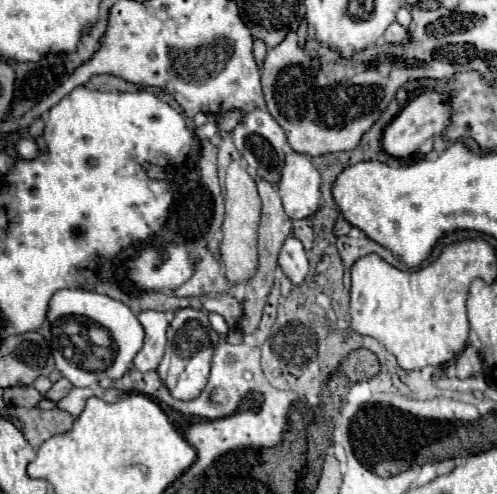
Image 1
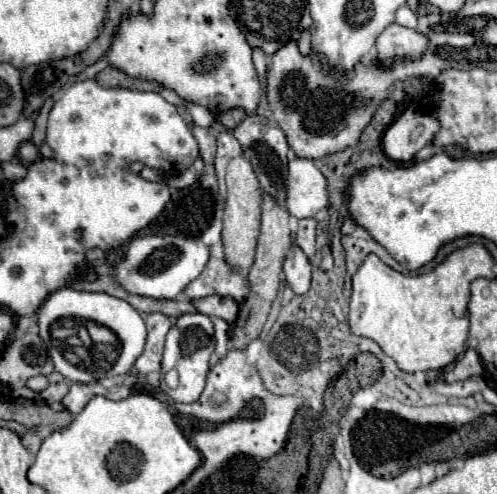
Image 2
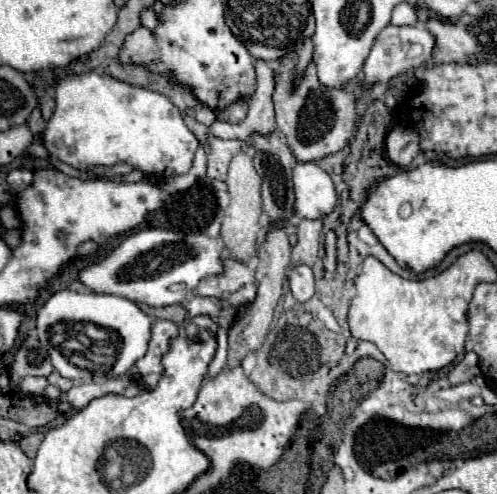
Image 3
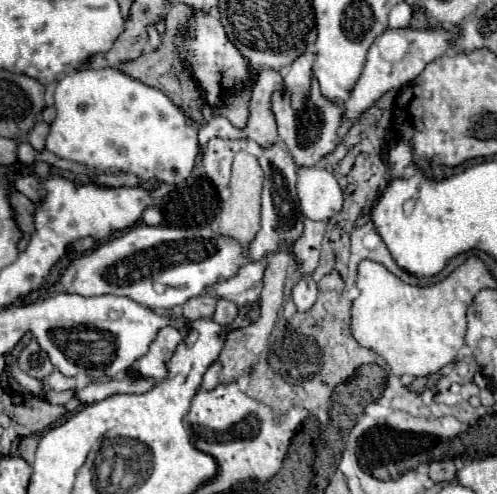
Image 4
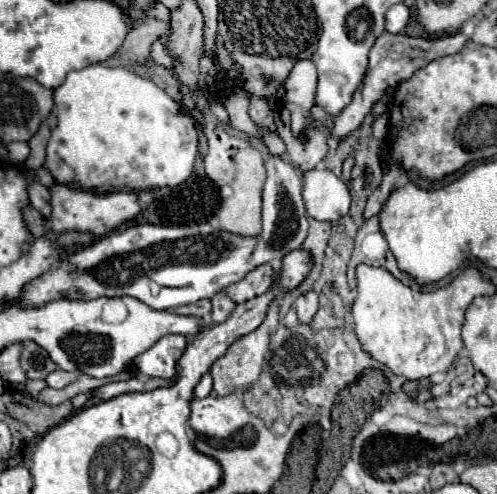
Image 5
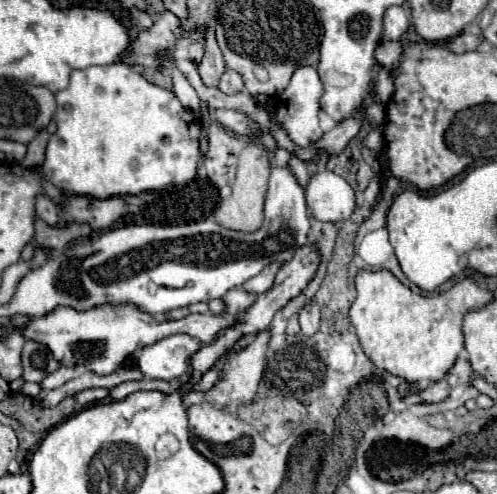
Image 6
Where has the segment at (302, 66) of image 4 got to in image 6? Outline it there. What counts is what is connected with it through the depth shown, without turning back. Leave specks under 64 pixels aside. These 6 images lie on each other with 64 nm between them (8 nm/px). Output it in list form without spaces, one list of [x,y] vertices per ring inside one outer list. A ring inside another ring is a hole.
[[[300,66],[292,74],[292,80],[286,86],[286,90],[282,92],[280,100],[276,102],[276,108],[272,108],[272,106],[268,108],[270,116],[278,122],[278,126],[282,126],[288,132],[290,140],[300,148],[310,146],[312,142],[320,140],[324,134],[318,126],[318,110],[320,110],[318,100],[320,100],[320,96],[322,96],[322,82],[316,74],[316,68],[314,66]]]

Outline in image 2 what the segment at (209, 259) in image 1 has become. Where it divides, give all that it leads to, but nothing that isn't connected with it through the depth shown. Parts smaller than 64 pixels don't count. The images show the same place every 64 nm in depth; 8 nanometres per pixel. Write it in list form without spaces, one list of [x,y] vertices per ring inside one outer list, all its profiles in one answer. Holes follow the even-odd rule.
[[[212,254],[204,272],[192,284],[188,284],[188,288],[184,288],[184,294],[190,300],[218,294],[218,296],[230,296],[236,302],[242,302],[244,296],[248,294],[246,276],[232,270],[222,256]]]

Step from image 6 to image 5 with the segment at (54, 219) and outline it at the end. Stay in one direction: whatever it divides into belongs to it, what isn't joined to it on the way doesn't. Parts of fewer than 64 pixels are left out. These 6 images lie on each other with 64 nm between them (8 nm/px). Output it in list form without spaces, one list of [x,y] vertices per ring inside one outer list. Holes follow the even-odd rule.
[[[30,180],[28,182],[28,198],[30,204],[42,214],[48,216],[50,214],[50,192],[46,186],[42,186],[38,180]]]

